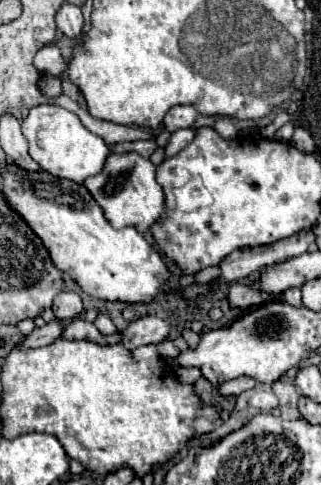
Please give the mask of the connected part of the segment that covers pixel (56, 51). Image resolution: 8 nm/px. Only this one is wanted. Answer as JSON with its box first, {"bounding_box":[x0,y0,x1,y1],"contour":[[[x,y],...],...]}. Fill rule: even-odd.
{"bounding_box":[34,45,68,77],"contour":[[[44,45],[36,57],[34,57],[34,65],[38,71],[42,71],[44,75],[54,75],[54,77],[60,77],[66,67],[68,67],[68,61],[66,57],[62,55],[60,47],[56,45]]]}

